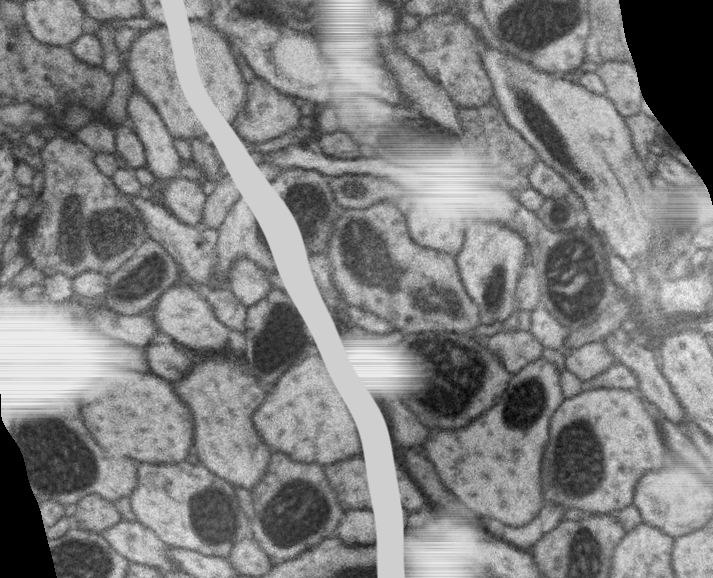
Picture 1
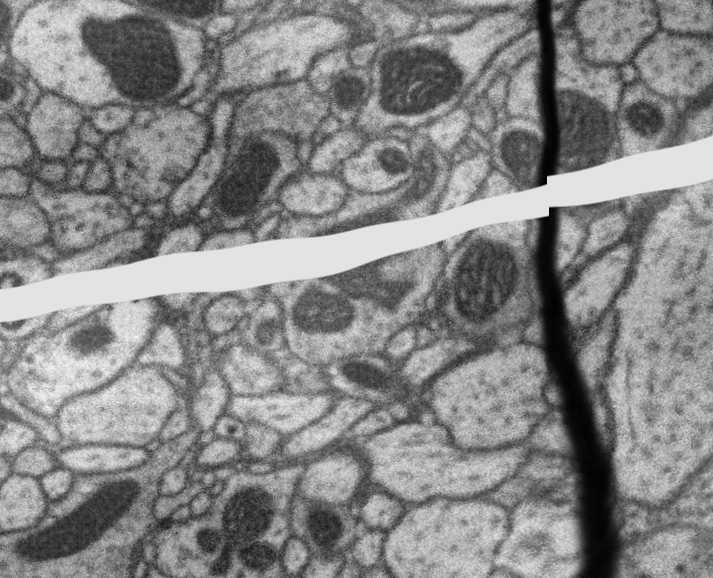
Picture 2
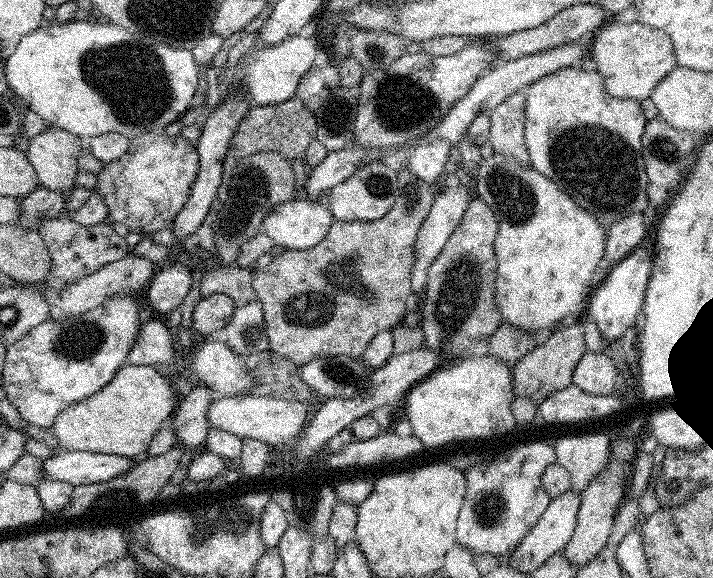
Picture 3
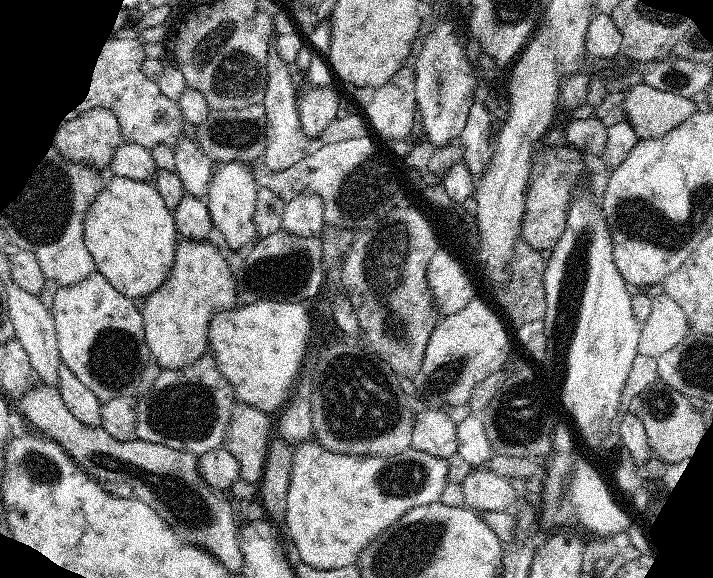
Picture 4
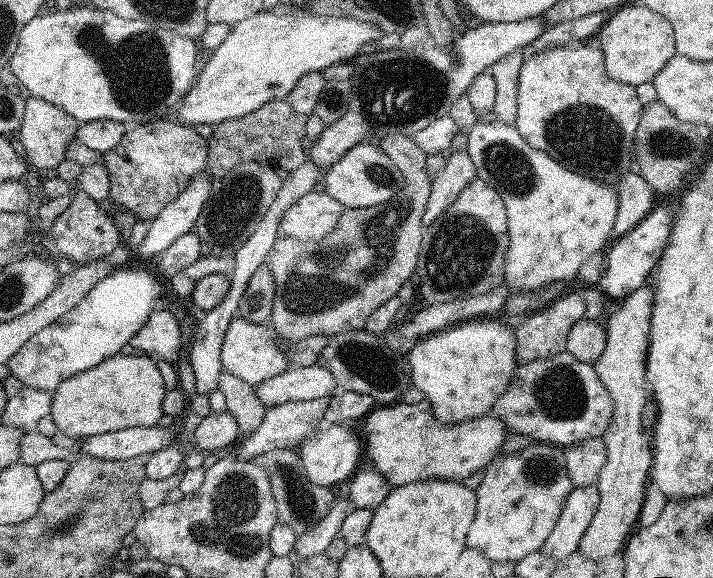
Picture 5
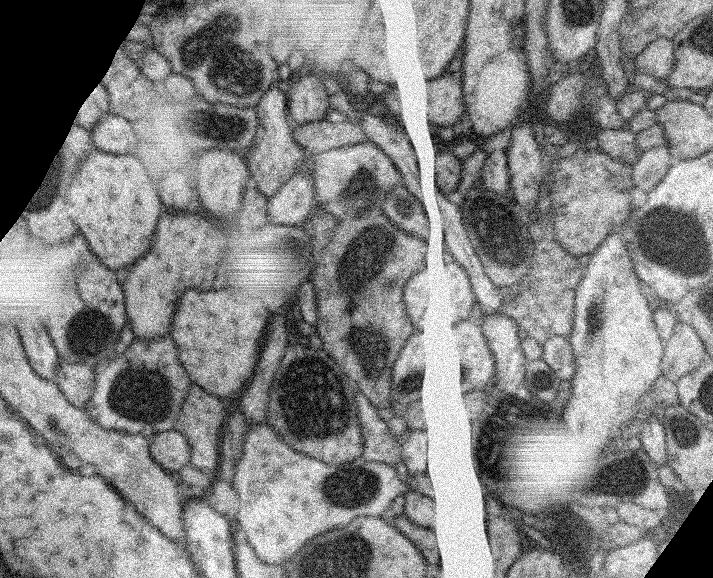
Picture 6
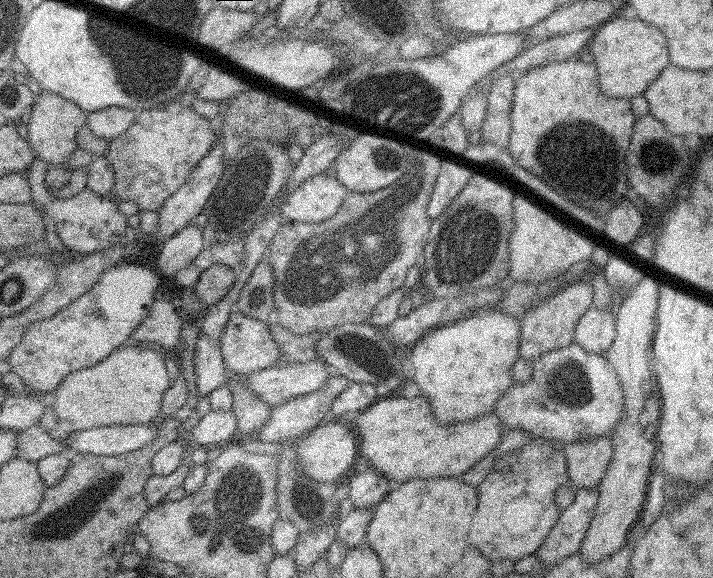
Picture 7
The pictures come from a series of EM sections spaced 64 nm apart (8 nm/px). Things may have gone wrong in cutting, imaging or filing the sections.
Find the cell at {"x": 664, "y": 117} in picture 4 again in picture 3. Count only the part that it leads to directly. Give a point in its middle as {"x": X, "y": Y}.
{"x": 55, "y": 154}

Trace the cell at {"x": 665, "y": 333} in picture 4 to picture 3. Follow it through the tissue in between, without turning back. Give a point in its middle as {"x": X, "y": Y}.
{"x": 237, "y": 12}

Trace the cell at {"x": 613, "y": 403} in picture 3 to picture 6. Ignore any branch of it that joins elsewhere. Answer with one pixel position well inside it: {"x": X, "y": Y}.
{"x": 141, "y": 391}

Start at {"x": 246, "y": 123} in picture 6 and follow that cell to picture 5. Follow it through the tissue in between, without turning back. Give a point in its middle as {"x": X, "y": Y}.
{"x": 301, "y": 503}

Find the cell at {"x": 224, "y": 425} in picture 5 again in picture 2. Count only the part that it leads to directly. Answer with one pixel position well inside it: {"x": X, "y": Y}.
{"x": 217, "y": 454}

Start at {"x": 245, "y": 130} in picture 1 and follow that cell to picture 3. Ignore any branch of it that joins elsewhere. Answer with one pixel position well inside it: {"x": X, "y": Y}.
{"x": 155, "y": 346}

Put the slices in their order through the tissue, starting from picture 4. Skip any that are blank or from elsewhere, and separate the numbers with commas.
4, 1, 6, 5, 7, 2, 3

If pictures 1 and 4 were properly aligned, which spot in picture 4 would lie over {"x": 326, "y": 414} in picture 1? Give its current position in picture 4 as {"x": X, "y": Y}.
{"x": 268, "y": 357}

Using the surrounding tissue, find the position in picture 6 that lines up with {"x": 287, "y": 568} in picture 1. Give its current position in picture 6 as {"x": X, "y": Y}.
{"x": 98, "y": 426}

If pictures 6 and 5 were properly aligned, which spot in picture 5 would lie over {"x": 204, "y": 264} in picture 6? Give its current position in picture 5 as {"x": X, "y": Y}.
{"x": 415, "y": 417}

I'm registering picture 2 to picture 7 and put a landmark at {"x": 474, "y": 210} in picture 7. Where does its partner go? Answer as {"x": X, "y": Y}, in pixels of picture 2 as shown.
{"x": 492, "y": 238}

